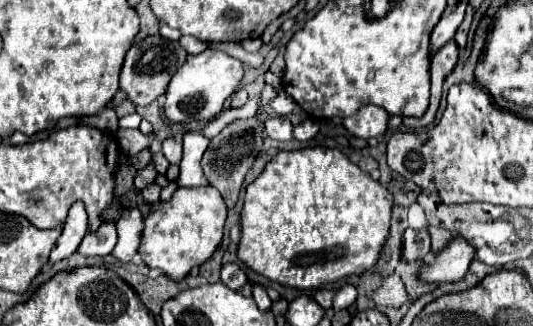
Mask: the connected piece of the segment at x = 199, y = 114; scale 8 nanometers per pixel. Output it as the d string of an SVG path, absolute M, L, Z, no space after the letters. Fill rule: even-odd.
M205 49L199 55L191 55L169 83L163 113L173 123L189 123L191 119L209 121L221 113L225 101L237 91L241 77L243 77L243 63L239 59L229 57L223 51Z

